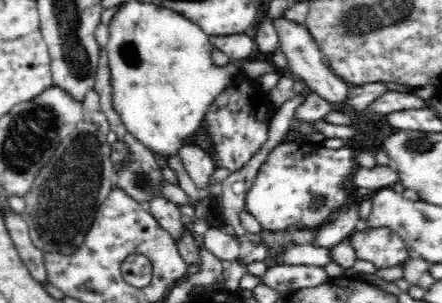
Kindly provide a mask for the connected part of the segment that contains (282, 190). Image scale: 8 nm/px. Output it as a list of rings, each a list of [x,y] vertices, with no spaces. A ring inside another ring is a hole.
[[[283,143],[275,147],[259,168],[252,186],[245,197],[245,205],[264,230],[291,230],[297,226],[311,230],[325,224],[328,217],[349,202],[353,188],[348,186],[348,178],[357,168],[354,159],[355,150],[341,147],[333,150],[312,143]],[[315,200],[323,200],[322,205],[315,207]]]

